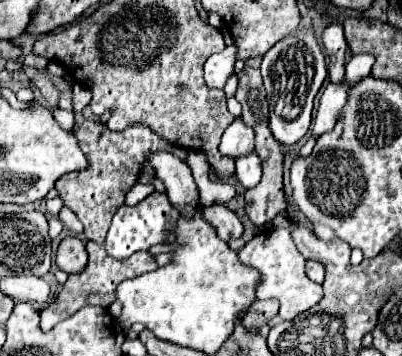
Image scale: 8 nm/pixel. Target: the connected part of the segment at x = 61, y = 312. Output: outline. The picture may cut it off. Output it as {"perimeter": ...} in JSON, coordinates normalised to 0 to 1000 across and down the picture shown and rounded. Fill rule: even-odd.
{"perimeter":[[[219,680],[214,685],[214,708],[219,708],[214,753],[199,770],[169,775],[169,787],[154,803],[154,815],[144,820],[139,843],[129,854],[119,854],[119,865],[109,865],[100,876],[100,893],[104,893],[100,916],[104,916],[104,927],[129,927],[144,904],[174,893],[184,876],[194,876],[209,860],[259,860],[259,865],[269,865],[289,843],[289,803],[303,787],[343,781],[343,775],[393,753],[393,742],[388,742],[388,730],[383,730],[383,719],[373,708],[338,708],[323,725],[289,730],[289,725],[264,713],[254,685],[239,685],[239,680]]]}

